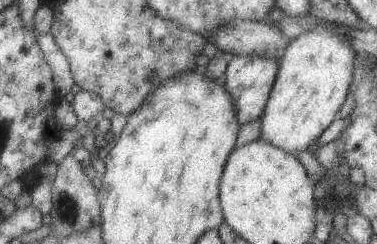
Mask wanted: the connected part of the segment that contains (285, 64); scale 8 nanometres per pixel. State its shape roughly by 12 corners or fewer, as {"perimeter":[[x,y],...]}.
{"perimeter":[[340,27],[288,40],[258,139],[314,146],[352,79]]}

